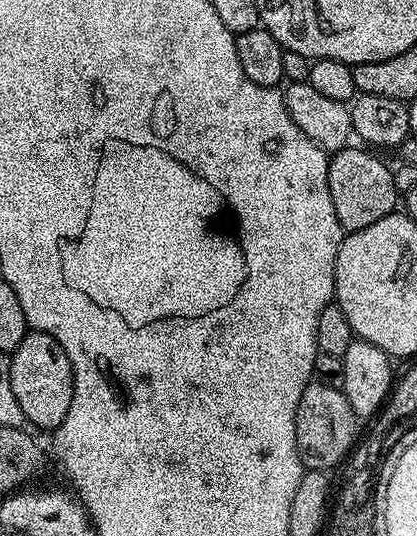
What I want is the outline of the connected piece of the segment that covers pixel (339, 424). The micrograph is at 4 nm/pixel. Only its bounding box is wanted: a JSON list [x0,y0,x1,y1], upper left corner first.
[297,382,357,470]

